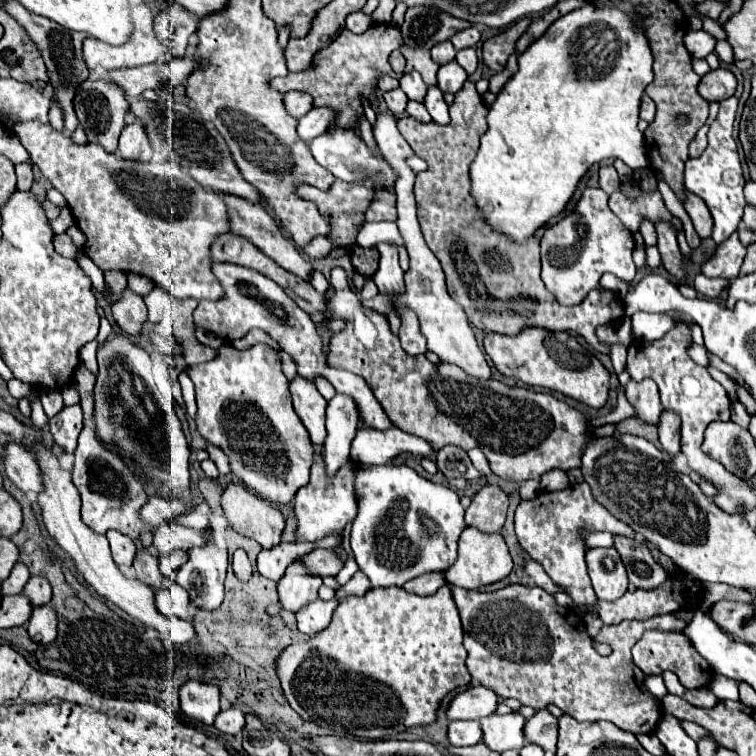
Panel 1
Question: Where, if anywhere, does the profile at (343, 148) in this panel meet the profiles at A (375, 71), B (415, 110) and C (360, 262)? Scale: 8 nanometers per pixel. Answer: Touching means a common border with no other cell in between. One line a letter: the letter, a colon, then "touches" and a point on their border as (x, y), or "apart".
A: touches (340, 128)
B: apart
C: apart

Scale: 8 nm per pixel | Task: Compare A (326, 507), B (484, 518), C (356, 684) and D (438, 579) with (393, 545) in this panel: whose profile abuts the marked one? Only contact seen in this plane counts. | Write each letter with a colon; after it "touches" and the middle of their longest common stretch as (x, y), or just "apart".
A: touches (354, 491)
B: touches (464, 519)
C: touches (386, 587)
D: touches (422, 575)

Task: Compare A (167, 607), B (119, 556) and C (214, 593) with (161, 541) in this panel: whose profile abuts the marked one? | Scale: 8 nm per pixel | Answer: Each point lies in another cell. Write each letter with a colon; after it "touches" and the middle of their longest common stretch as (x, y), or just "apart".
A: apart
B: apart
C: touches (198, 545)

